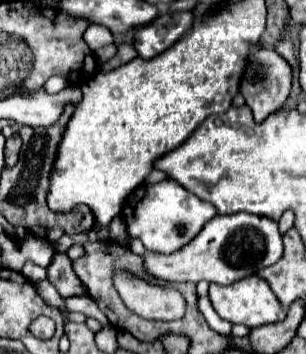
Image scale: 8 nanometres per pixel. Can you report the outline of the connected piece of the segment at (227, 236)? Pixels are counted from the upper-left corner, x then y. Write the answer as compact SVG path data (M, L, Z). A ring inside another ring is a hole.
M248 212L214 216L198 236L172 254L154 254L145 250L137 238L130 238L131 251L146 258L146 268L152 276L170 282L216 282L232 284L240 278L256 274L256 270L272 266L282 258L282 234L278 232L278 222L266 216L254 216Z

